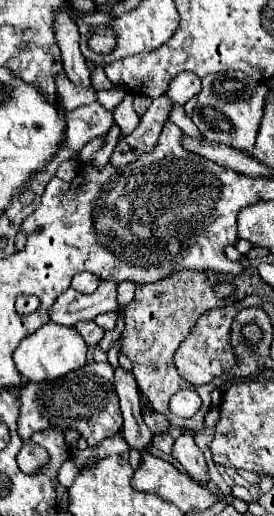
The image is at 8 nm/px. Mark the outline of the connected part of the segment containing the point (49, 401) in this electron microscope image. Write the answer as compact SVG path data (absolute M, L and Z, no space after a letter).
M88 362L52 382L28 382L20 390L20 402L22 410L18 418L18 432L24 440L46 428L74 428L82 432L88 446L98 446L102 440L122 430L122 414L118 394L114 390L114 368L108 362Z

